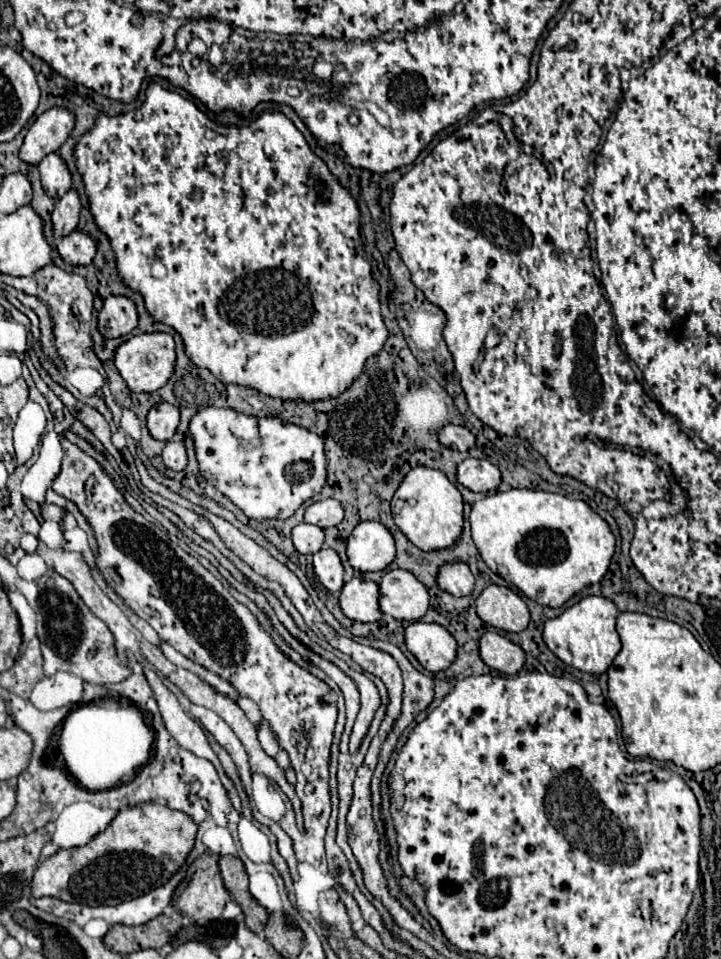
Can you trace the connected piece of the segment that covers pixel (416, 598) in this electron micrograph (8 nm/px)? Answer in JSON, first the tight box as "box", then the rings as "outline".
{"box":[379,570,429,622],"outline":[[[389,570],[379,582],[379,608],[395,620],[415,622],[429,608],[427,588],[407,570]]]}

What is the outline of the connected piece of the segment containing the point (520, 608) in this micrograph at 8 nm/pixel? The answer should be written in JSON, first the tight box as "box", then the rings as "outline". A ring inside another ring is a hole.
{"box":[477,586,529,632],"outline":[[[487,586],[477,598],[479,618],[505,632],[521,632],[529,624],[529,610],[523,598],[507,586]]]}

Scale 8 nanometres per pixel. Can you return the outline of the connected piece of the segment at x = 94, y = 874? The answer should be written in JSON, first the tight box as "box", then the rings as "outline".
{"box":[33,802,197,906],"outline":[[[149,802],[121,810],[113,818],[113,822],[103,832],[99,832],[87,846],[59,850],[57,854],[49,856],[43,864],[39,864],[33,876],[33,896],[53,896],[63,902],[77,902],[87,906],[115,906],[139,898],[167,882],[185,864],[185,858],[195,844],[195,832],[197,824],[187,814],[171,810],[163,804]]]}

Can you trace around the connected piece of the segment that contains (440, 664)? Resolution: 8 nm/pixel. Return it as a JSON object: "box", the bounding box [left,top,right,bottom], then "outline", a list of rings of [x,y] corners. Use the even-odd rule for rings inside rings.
{"box":[405,622,457,672],"outline":[[[425,622],[407,626],[405,646],[429,672],[441,672],[449,668],[457,652],[455,638],[443,626]]]}

